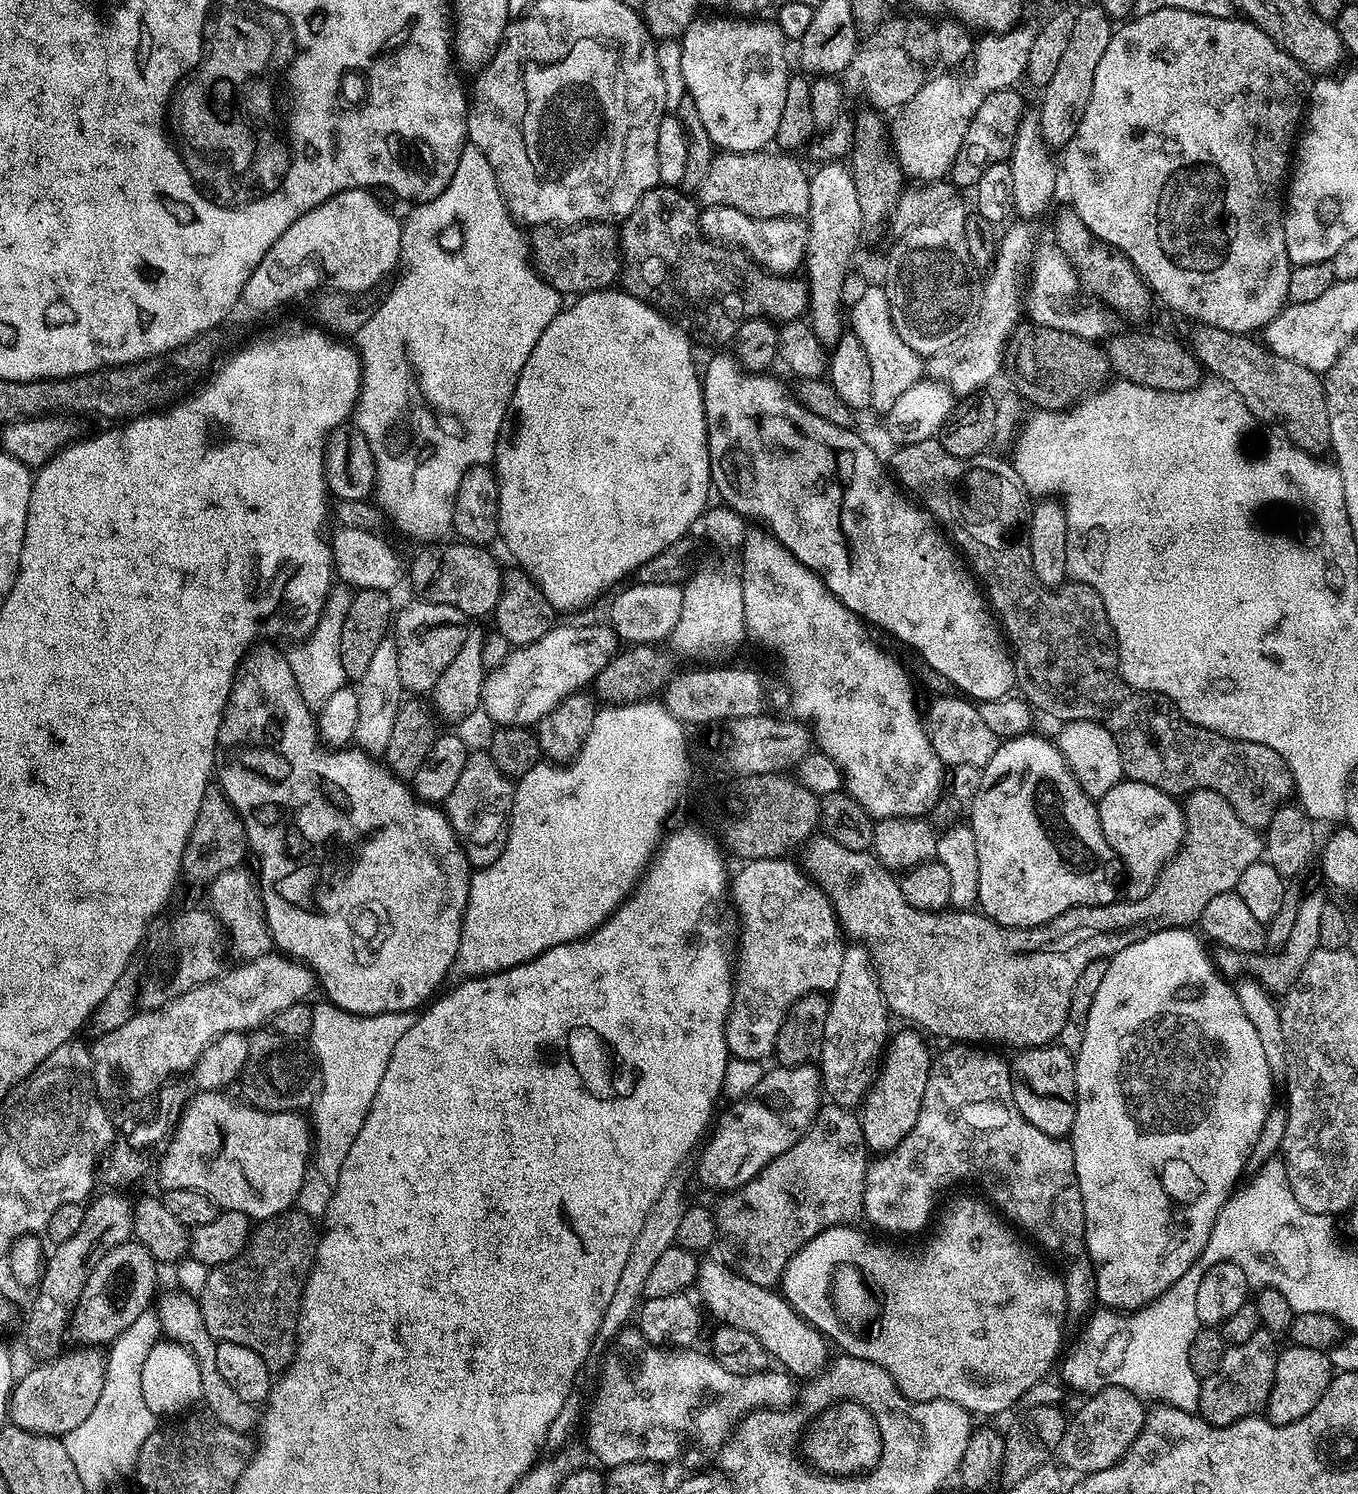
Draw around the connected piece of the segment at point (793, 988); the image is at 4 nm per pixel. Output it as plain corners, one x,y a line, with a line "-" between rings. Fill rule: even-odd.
781,858
779,860
749,860
743,865
737,876
733,875
730,880
730,904
736,907
740,915
740,953
734,956
734,983
732,985
732,1005
728,1011
728,1021
724,1023
726,1030
726,1042
729,1053
740,1060
764,1060
771,1057
776,1051
776,1039
778,1030
794,1002
798,998
808,995
809,992
821,994
831,993
834,986
838,986
838,974
842,971
842,958
846,947
845,937
840,931
840,924
836,921
836,912
832,904
826,898
826,894
820,889
808,873
804,871
799,863
791,864
791,859

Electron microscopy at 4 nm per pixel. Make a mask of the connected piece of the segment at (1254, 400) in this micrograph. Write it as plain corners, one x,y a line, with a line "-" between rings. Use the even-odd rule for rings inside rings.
1200,326
1195,330
1197,332
1190,346
1196,358
1207,371
1208,368
1212,371
1209,373
1213,377
1223,380
1240,395
1250,414
1257,417
1261,425
1277,424
1285,432
1283,435
1287,443
1295,444
1309,456
1320,458
1324,456
1323,452
1327,453
1331,449
1330,414
1326,406
1324,381
1317,373
1306,370
1306,366
1298,366
1298,362
1290,362
1290,358
1278,358
1278,354
1271,352
1259,339
1243,332
1227,332
1207,326

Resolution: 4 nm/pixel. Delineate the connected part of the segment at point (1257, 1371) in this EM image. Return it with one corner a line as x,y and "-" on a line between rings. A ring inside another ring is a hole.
1261,1331
1247,1342
1231,1345
1222,1358
1222,1366
1213,1376
1203,1377
1200,1385
1198,1415
1214,1428
1225,1428
1247,1416
1263,1413
1268,1406
1270,1390
1274,1386
1276,1369
1277,1337

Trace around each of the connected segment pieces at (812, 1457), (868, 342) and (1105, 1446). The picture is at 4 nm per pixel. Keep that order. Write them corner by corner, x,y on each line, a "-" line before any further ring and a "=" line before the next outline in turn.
843,1397
821,1405
820,1410
810,1412
798,1425
800,1435
793,1459
800,1464
816,1462
818,1466
836,1472
836,1478
854,1478
852,1470
870,1466
882,1456
882,1432
878,1432
878,1422
866,1406
=
869,286
866,294
850,307
850,331
856,335
858,342
862,342
870,358
871,411
886,414
890,406
898,402
898,397
906,394
906,390
910,390
910,386
917,384
925,375
925,361
917,352
910,350
910,346
902,342
898,330
894,330
888,293
883,287
=
1110,1386
1091,1393
1085,1400
1088,1401
1077,1410
1076,1417
1073,1415
1069,1419
1068,1429
1060,1439
1058,1460
1060,1456
1059,1463
1069,1473
1087,1474
1114,1466
1130,1450
1144,1425
1145,1405
1141,1397
1130,1394
1130,1390

